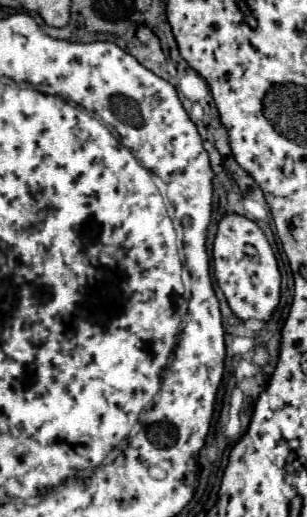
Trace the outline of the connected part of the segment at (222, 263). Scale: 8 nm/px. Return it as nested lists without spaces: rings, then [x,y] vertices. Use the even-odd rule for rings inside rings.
[[[239,214],[223,216],[213,244],[213,260],[215,260],[215,278],[233,314],[243,322],[249,318],[269,322],[279,304],[281,274],[273,248],[267,242],[263,230],[245,216]]]

